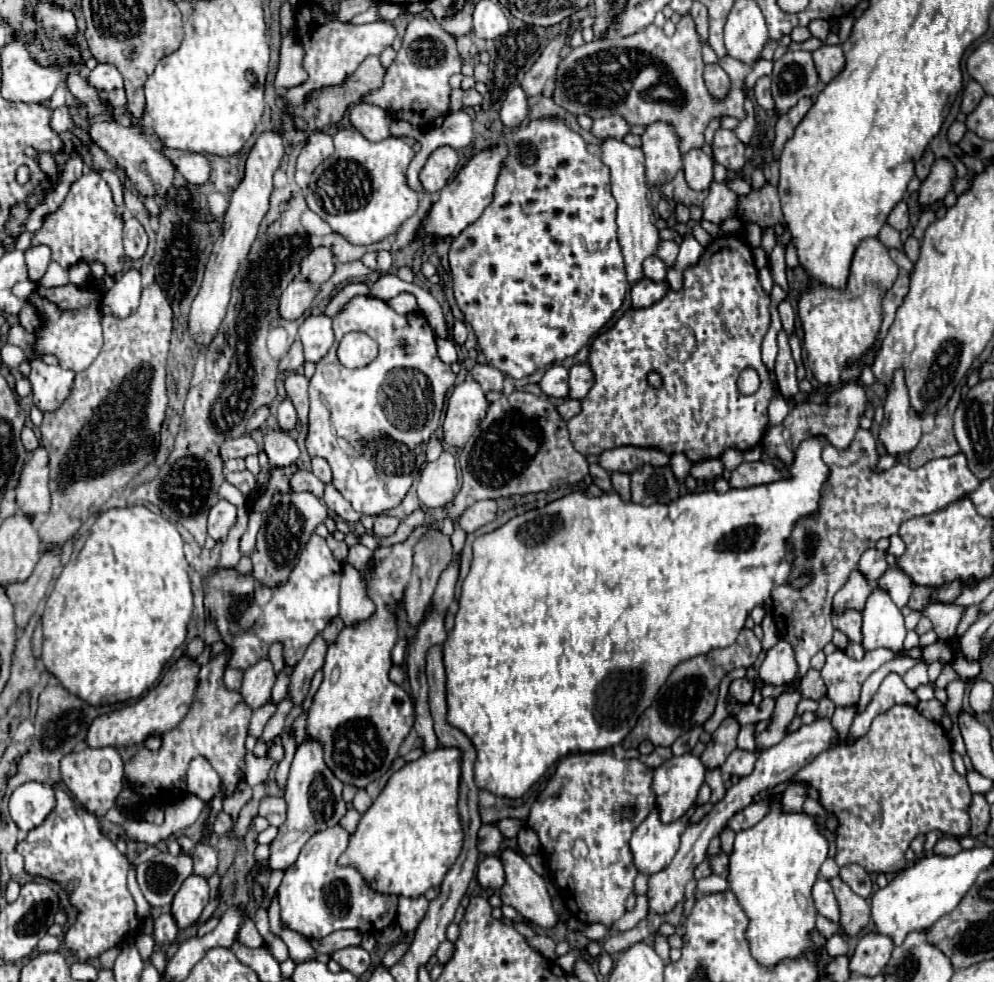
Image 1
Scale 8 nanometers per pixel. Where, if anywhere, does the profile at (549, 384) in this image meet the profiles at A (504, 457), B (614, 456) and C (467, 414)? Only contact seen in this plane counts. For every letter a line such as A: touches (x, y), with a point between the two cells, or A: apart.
A: touches (548, 396)
B: apart
C: apart

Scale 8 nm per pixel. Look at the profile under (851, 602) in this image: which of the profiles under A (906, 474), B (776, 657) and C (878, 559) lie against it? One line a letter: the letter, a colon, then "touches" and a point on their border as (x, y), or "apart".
A: touches (840, 588)
B: apart
C: touches (865, 576)

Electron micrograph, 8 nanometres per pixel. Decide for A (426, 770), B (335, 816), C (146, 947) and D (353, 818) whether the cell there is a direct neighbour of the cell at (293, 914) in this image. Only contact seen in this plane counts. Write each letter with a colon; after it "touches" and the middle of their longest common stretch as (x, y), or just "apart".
A: touches (361, 872)
B: touches (306, 842)
C: apart
D: touches (344, 828)

